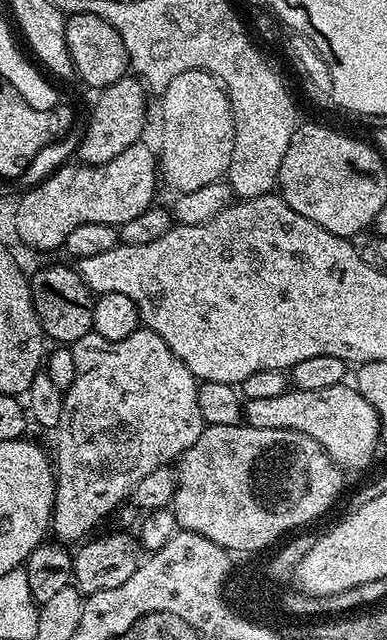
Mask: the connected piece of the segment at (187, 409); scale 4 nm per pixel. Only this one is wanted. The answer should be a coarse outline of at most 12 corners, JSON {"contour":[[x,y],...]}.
{"contour":[[142,326],[70,345],[50,526],[67,546],[205,427]]}

